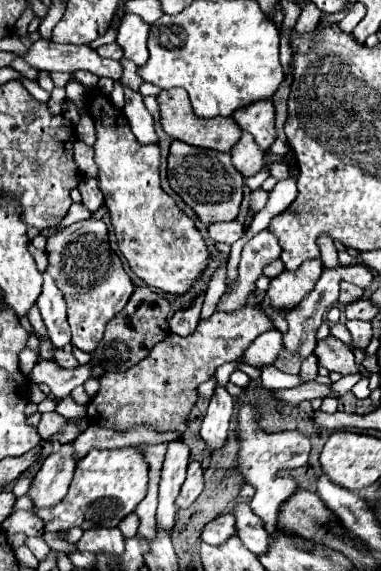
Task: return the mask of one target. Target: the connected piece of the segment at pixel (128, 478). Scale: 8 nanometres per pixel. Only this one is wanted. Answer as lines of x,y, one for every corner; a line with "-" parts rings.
122,448
122,450
90,450
78,464
72,484
68,488
66,498
52,506
50,510
34,510
30,496
22,496
16,502
16,510
28,510
42,518
44,532
56,532
66,528
82,528
92,530
98,526
114,528
118,522
134,512
134,508
144,500
148,490
148,464
144,460
144,452
138,448

